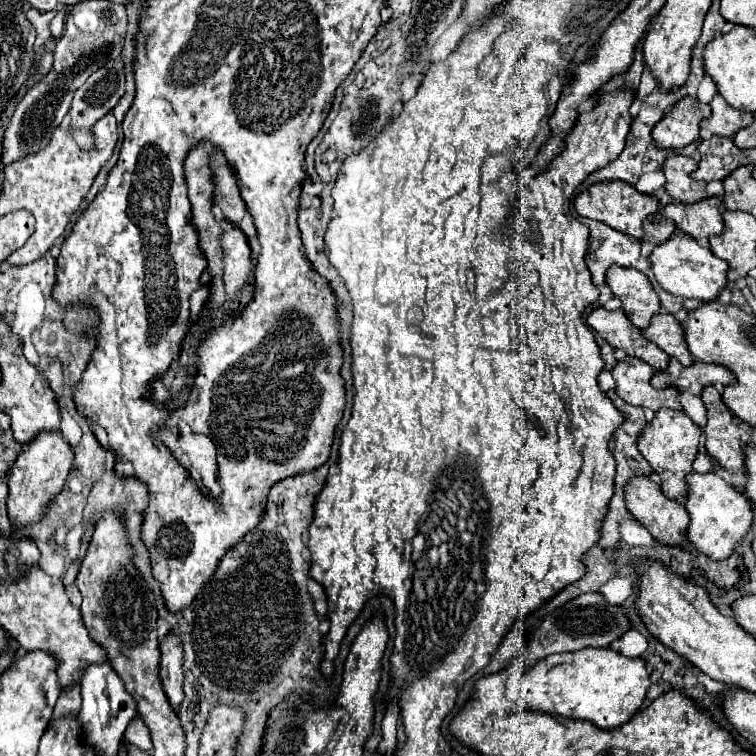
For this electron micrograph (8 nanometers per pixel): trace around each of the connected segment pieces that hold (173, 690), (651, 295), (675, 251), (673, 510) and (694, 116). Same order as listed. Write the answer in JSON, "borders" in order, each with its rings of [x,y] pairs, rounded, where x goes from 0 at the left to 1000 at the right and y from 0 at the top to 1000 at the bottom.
{"borders":[[[[222,839],[220,847],[212,852],[214,860],[214,873],[212,873],[212,897],[214,897],[214,910],[225,926],[228,939],[238,937],[238,929],[243,926],[243,910],[241,910],[241,857],[238,857],[238,847],[233,847],[233,841]]],[[[812,349],[802,360],[802,376],[823,399],[831,423],[847,437],[852,437],[860,429],[860,421],[873,410],[873,397],[849,360]]],[[[889,310],[881,320],[870,323],[860,336],[860,349],[870,376],[886,389],[902,394],[923,394],[929,399],[944,397],[963,373],[960,370],[963,349],[955,341],[944,339],[939,328],[926,325],[921,315],[910,310]]],[[[839,630],[831,635],[828,646],[825,646],[825,661],[828,661],[828,672],[831,677],[854,696],[854,701],[878,720],[899,720],[905,714],[905,698],[910,698],[913,683],[907,677],[907,672],[886,659],[881,659],[873,648],[873,643],[868,638],[862,638],[857,630]]],[[[905,127],[886,148],[865,167],[862,180],[870,196],[902,196],[923,185],[926,159],[931,156],[931,143],[918,127]]]]}

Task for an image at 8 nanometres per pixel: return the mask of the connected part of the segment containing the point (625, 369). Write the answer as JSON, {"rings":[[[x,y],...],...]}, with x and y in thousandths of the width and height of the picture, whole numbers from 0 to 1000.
{"rings":[[[828,471],[825,476],[817,476],[815,484],[810,487],[810,497],[815,503],[815,521],[828,529],[831,534],[839,537],[854,537],[862,540],[865,545],[873,540],[886,540],[886,542],[902,542],[897,532],[897,513],[886,511],[878,516],[868,516],[860,508],[865,489],[844,476]]]}

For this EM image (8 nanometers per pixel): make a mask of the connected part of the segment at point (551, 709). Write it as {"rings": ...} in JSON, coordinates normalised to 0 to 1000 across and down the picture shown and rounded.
{"rings":[[[772,857],[712,873],[690,894],[683,931],[730,947],[778,952],[796,966],[807,966],[839,947],[849,934],[860,905],[860,892],[852,884],[849,870],[828,870],[807,857]]]}

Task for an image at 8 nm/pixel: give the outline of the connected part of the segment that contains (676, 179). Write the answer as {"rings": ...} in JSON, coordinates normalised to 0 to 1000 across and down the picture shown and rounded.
{"rings":[[[886,204],[878,212],[876,228],[881,233],[881,254],[897,267],[923,267],[934,262],[934,243],[918,238],[913,230],[921,225],[921,214],[905,204]]]}

